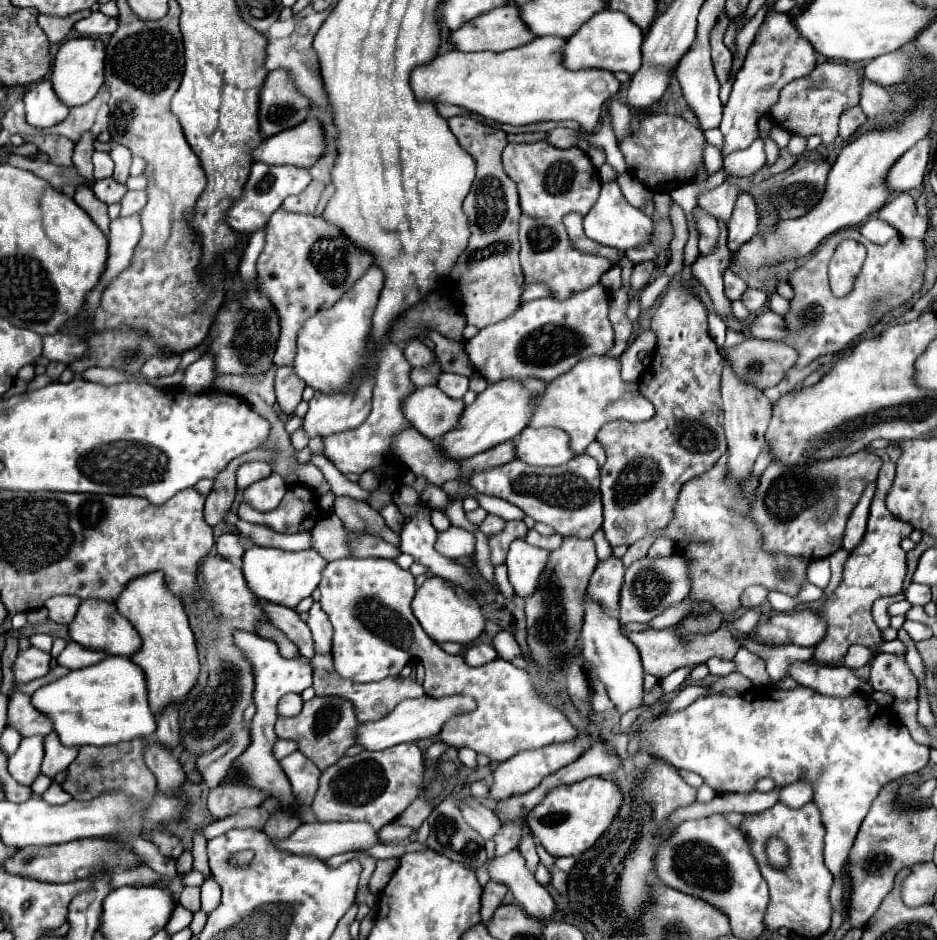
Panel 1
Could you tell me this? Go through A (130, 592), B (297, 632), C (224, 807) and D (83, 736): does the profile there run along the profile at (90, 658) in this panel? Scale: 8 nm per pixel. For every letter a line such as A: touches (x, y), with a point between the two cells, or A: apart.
A: apart
B: apart
C: apart
D: touches (90, 664)

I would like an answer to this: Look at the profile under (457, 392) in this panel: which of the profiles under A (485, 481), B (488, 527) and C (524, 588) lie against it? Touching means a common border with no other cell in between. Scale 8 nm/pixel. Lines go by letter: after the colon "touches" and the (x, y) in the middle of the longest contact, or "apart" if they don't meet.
A: apart
B: apart
C: apart

